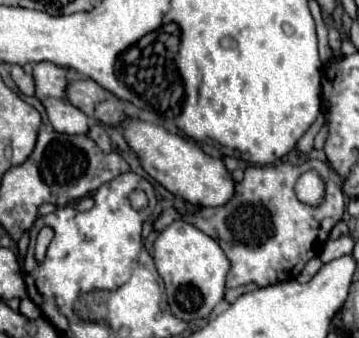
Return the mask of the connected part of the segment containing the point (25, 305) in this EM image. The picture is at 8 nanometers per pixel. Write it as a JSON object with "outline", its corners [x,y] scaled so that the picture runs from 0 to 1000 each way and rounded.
{"outline":[[[81,879],[58,885],[58,896],[53,896],[53,926],[70,932],[75,944],[103,944],[103,938],[114,938],[114,920],[103,914],[103,902],[97,902]]]}

